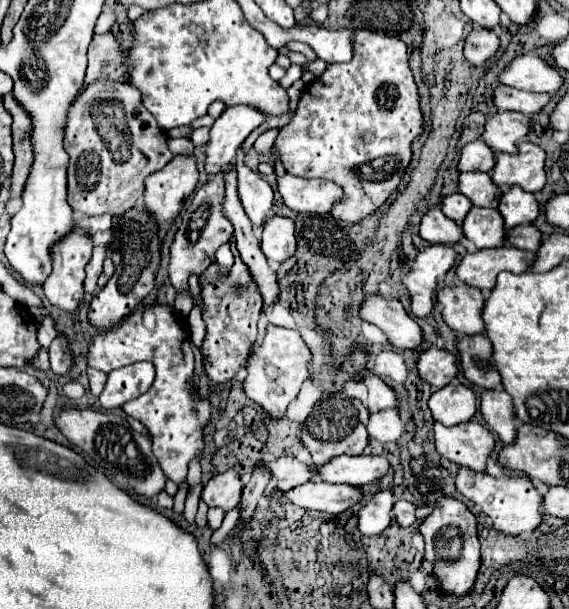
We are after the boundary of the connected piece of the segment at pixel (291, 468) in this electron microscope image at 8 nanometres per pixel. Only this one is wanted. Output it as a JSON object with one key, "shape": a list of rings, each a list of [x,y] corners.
{"shape":[[[282,456],[274,462],[266,462],[266,468],[270,468],[272,476],[278,478],[278,490],[286,492],[288,488],[296,488],[300,484],[316,480],[316,470],[308,462],[300,462],[292,456]]]}

